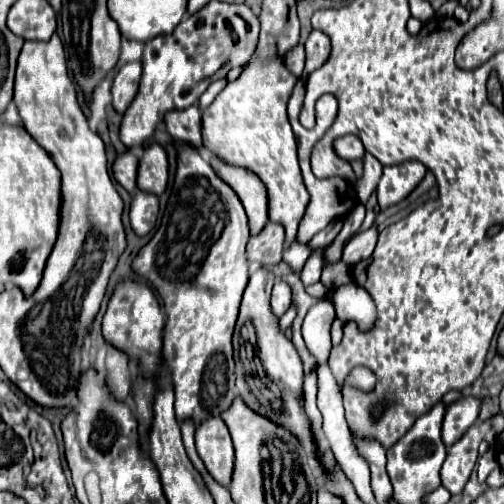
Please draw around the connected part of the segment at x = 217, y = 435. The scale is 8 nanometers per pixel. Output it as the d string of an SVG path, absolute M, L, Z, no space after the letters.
M211 417L197 425L195 431L197 453L203 459L207 471L219 485L229 485L233 477L235 451L229 437L229 429L221 417Z

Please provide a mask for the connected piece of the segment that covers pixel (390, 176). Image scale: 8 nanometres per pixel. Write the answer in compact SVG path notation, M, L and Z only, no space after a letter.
M407 161L401 165L383 167L383 175L377 185L377 199L381 211L405 199L419 185L425 171L427 171L425 165L419 161Z

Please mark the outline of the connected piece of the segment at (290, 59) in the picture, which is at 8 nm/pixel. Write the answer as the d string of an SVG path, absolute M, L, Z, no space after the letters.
M297 45L297 49L293 49L293 53L287 53L285 65L287 65L287 69L289 69L295 77L301 77L303 67L305 67L305 60L306 54L303 45Z

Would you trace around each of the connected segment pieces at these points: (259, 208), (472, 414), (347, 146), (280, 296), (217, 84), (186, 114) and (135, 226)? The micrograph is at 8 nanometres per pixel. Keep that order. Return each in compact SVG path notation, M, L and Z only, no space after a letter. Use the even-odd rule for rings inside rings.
M211 157L211 163L217 171L217 175L227 181L233 191L239 195L247 217L249 217L249 227L251 227L251 235L259 233L263 229L263 225L267 223L267 193L265 193L265 185L259 181L259 177L247 169L241 167L231 167L223 161L219 161L217 157Z
M465 397L447 407L443 419L443 443L451 447L479 417L481 401L475 397Z
M347 135L335 141L335 151L337 155L345 155L345 161L353 161L353 159L361 159L365 149L363 143L355 137L355 135Z
M277 281L273 285L273 291L271 291L271 309L273 309L273 315L279 319L283 317L283 313L291 307L291 289L289 285L285 285L283 281Z
M225 79L213 81L213 83L207 87L207 91L199 97L199 107L201 107L201 109L205 109L205 107L207 107L207 105L209 105L217 95L219 95L219 91L221 91L225 85L227 85L227 81L225 81Z
M191 105L189 109L175 109L165 113L165 125L169 135L175 141L189 143L197 149L203 149L201 145L201 109L197 105Z
M137 191L133 195L133 201L131 201L131 211L129 211L129 221L131 221L131 229L143 237L147 235L155 221L157 221L157 213L159 213L159 201L153 193L143 193L143 191Z

